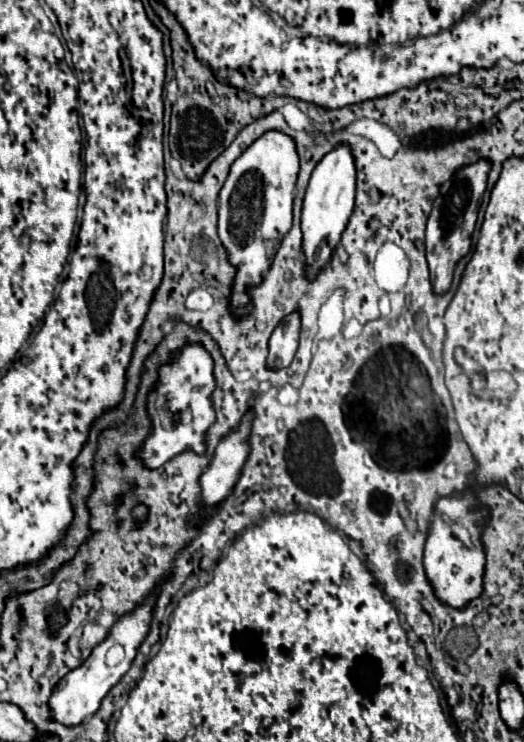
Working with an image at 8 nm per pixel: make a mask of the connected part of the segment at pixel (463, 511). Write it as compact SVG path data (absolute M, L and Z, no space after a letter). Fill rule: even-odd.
M472 494L440 498L434 508L434 518L424 548L424 568L436 596L454 608L462 608L468 600L480 596L482 592L484 550L480 544L480 532L486 522L486 512L476 512L474 506L476 500Z

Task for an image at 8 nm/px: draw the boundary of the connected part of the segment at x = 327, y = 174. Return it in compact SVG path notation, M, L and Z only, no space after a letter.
M340 144L330 150L314 168L310 176L310 184L304 196L302 208L302 234L304 234L304 256L306 256L306 272L308 278L316 276L316 272L330 260L336 250L340 236L348 224L348 218L354 208L354 190L356 190L356 160L350 144Z

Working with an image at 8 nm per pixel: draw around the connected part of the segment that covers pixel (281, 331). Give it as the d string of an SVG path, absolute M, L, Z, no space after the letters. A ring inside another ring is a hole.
M286 316L270 338L270 358L268 364L282 368L288 366L298 348L298 332L300 332L300 316Z

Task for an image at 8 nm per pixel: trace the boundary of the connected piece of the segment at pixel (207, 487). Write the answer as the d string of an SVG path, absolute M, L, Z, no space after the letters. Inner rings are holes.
M248 412L244 416L240 428L234 430L224 440L220 440L220 444L214 452L212 464L206 468L206 472L200 478L202 504L216 506L228 494L232 494L234 484L238 482L242 464L250 452L250 444L248 444L250 422L252 422L252 414Z

